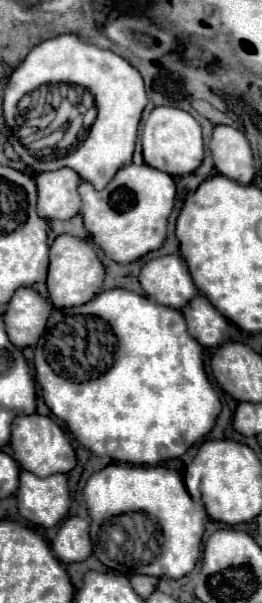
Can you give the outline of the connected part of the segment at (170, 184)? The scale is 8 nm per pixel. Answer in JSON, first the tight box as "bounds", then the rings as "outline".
{"bounds":[78,165,176,265],"outline":[[[148,165],[122,167],[106,189],[96,191],[88,181],[78,187],[82,197],[84,227],[94,243],[108,259],[120,265],[130,265],[150,251],[162,247],[166,239],[166,223],[176,199],[176,183],[168,173],[156,171]]]}

